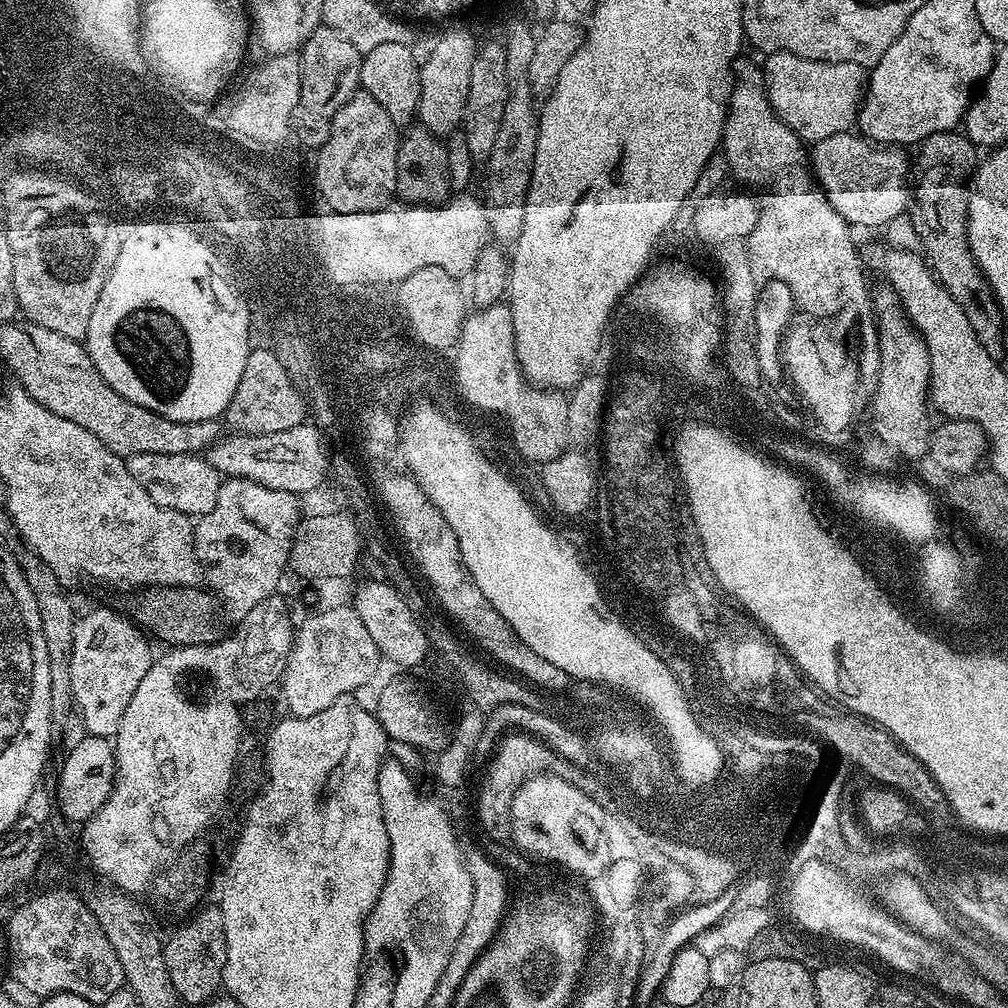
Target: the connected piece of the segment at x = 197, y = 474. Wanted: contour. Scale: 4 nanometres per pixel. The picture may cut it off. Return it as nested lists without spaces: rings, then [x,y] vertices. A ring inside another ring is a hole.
[[[134,454],[127,457],[126,463],[130,474],[134,474],[134,482],[138,482],[138,486],[142,486],[142,490],[146,490],[146,494],[150,494],[150,498],[154,498],[154,502],[158,502],[158,506],[178,510],[190,518],[199,518],[210,514],[210,510],[214,510],[214,502],[218,502],[218,490],[222,477],[214,470],[214,466],[210,466],[210,462],[203,455]]]

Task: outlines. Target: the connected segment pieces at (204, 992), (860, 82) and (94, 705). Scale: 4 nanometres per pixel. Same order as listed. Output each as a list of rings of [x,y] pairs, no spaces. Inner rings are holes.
[[[201,907],[187,917],[188,920],[172,937],[167,937],[164,945],[166,970],[170,970],[170,982],[174,982],[174,990],[189,1004],[189,1006],[203,1006],[213,996],[221,991],[224,982],[224,967],[226,966],[226,926],[222,922],[219,907]]]
[[[785,52],[767,53],[764,74],[764,89],[768,91],[768,100],[776,116],[794,134],[805,142],[815,142],[822,138],[830,138],[839,132],[847,132],[857,123],[862,97],[866,91],[866,68],[854,62],[818,62],[810,58],[798,58],[798,54]]]
[[[96,608],[79,617],[74,626],[74,642],[70,654],[70,686],[75,707],[80,707],[80,720],[84,723],[83,731],[90,736],[115,737],[118,722],[122,722],[122,713],[134,698],[138,682],[146,678],[154,659],[154,651],[148,645],[149,637],[131,619],[119,616],[112,608]]]

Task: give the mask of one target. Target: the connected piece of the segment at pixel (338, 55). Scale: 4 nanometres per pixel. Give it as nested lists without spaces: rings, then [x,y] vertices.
[[[327,26],[316,28],[300,51],[300,97],[294,117],[295,139],[311,150],[318,150],[330,134],[332,120],[338,110],[360,88],[360,61],[362,53],[342,38],[338,30]]]

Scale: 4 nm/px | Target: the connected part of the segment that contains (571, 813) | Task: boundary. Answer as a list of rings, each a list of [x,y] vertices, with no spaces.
[[[533,774],[517,787],[512,794],[512,805],[508,807],[509,824],[508,832],[513,845],[524,856],[533,861],[545,860],[548,864],[557,864],[560,868],[565,868],[568,872],[577,872],[580,876],[592,876],[596,871],[603,869],[606,864],[605,854],[596,846],[596,836],[598,840],[597,829],[591,828],[601,819],[600,808],[576,786],[572,780],[562,781],[555,774]]]

